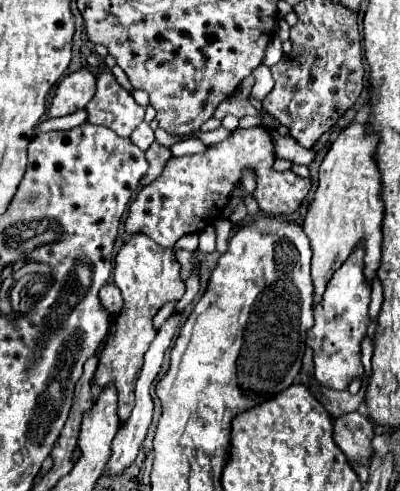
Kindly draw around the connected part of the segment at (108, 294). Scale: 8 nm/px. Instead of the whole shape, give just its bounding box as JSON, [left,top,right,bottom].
[100,281,122,315]

